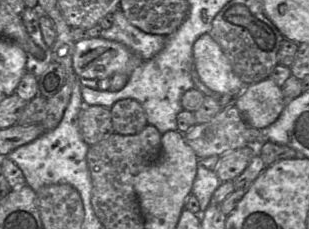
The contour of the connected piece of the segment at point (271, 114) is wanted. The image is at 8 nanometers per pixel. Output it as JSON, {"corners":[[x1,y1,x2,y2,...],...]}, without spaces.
{"corners":[[268,77,246,86,235,106,248,126,264,129,278,119,286,102,282,87]]}

